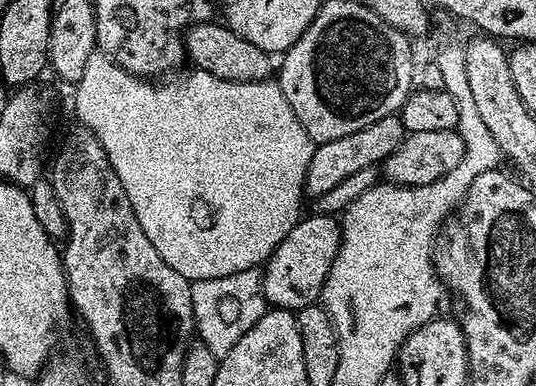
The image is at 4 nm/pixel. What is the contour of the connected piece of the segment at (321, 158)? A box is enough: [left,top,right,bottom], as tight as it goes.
[305,114,407,198]

